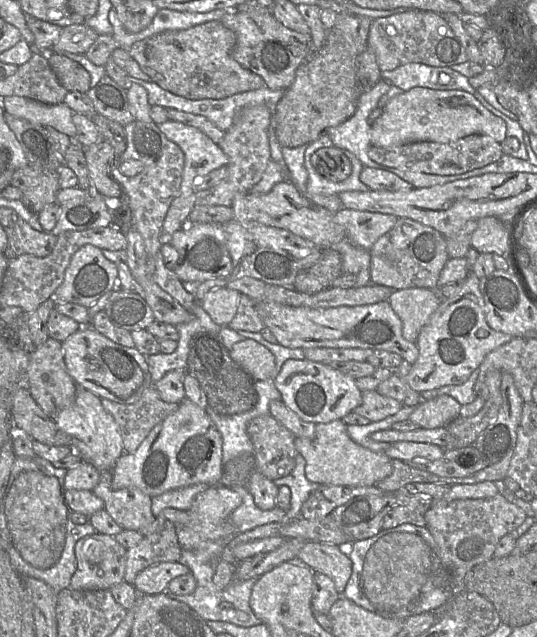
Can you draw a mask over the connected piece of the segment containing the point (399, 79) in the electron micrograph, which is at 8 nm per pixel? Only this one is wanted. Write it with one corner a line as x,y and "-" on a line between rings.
407,63
391,71
382,71
381,78
390,86
395,85
403,91
414,87
434,90
462,90
476,95
482,105
492,114
503,119
503,114
490,105
478,91
470,85
468,78
450,67
432,67
421,63

